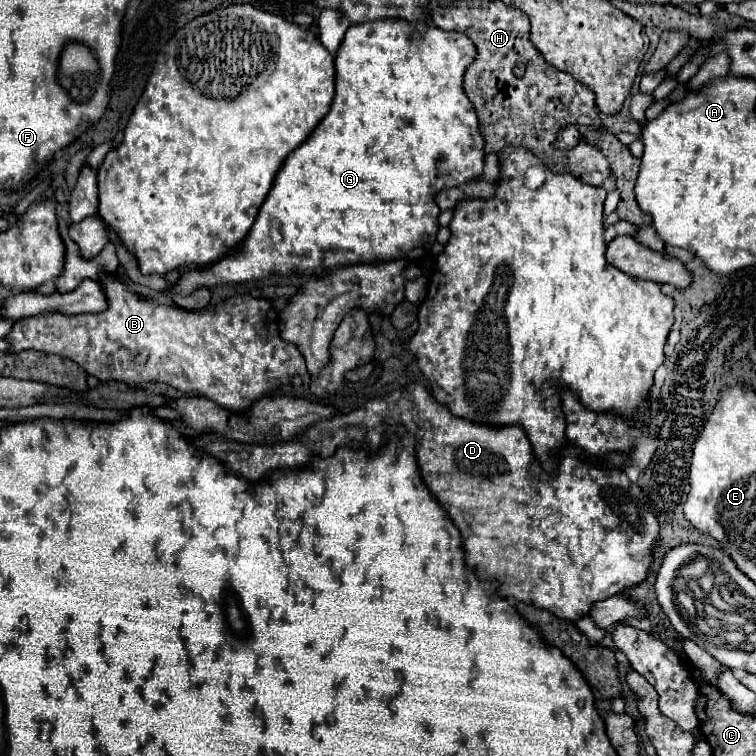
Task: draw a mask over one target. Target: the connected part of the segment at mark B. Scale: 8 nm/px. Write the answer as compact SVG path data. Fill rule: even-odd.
M100 272L100 284L104 286L104 296L108 308L100 314L78 314L78 316L40 316L16 320L12 330L6 334L10 342L10 354L22 350L54 352L58 356L70 358L80 364L90 376L98 380L118 380L128 386L140 382L164 382L182 394L196 392L198 396L210 398L226 410L244 412L254 400L262 398L270 390L278 388L278 382L290 382L290 374L306 372L304 358L292 344L280 340L278 314L272 304L264 298L252 298L250 294L232 296L216 306L206 306L202 310L184 310L170 302L158 302L156 298L146 298L134 292L118 276Z

